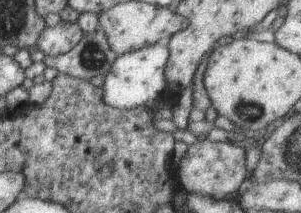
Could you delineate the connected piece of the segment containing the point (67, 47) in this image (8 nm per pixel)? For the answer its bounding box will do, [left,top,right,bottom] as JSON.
[36,21,82,56]

